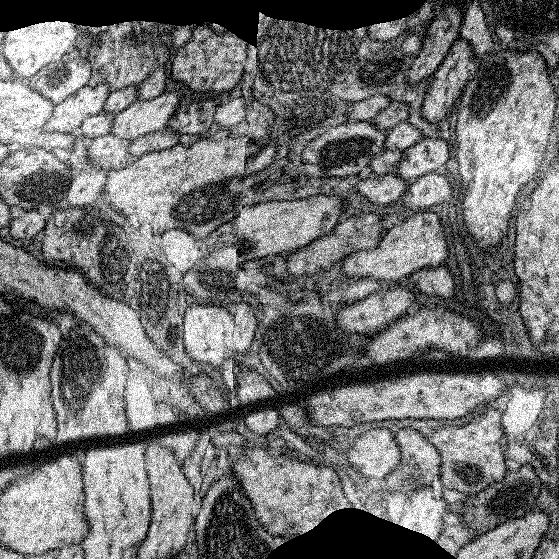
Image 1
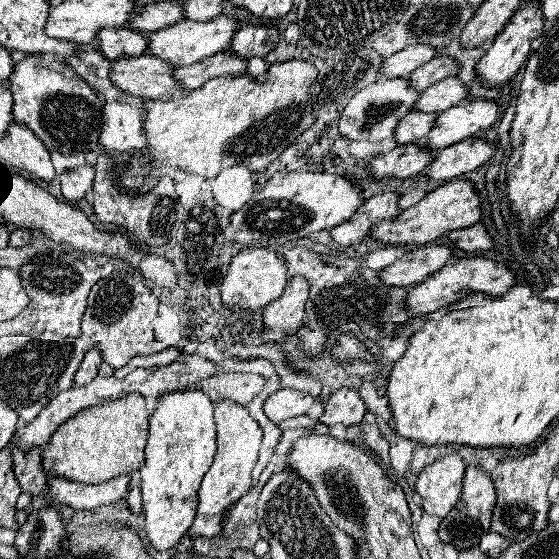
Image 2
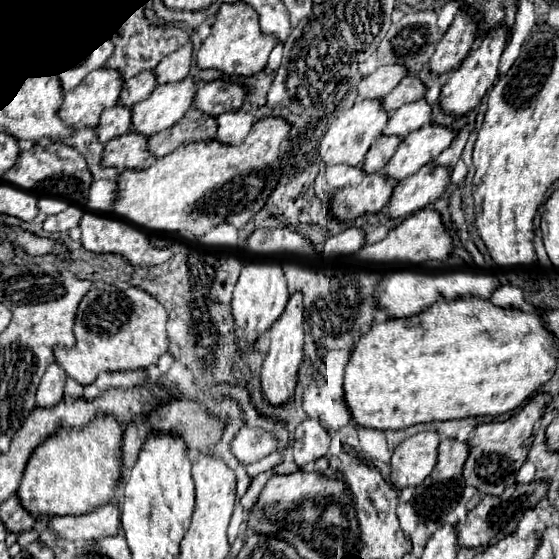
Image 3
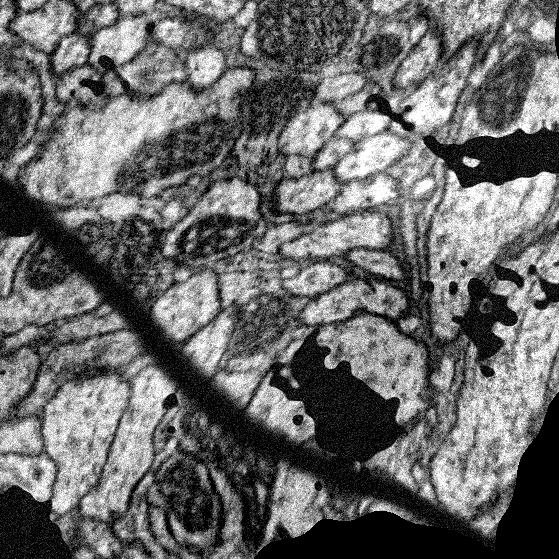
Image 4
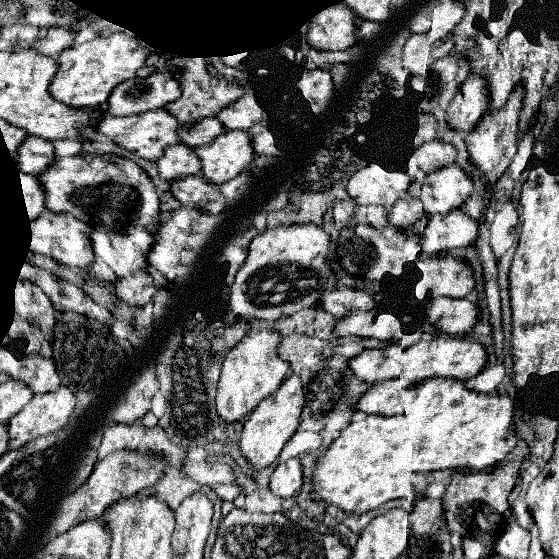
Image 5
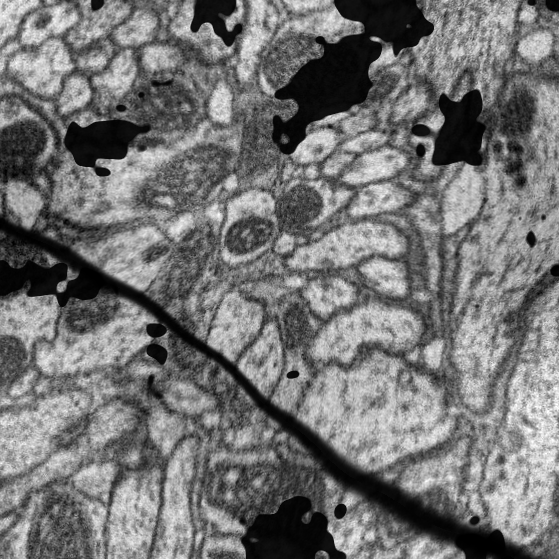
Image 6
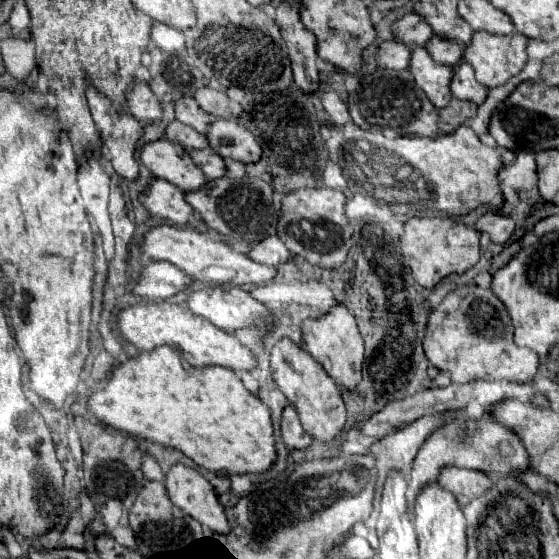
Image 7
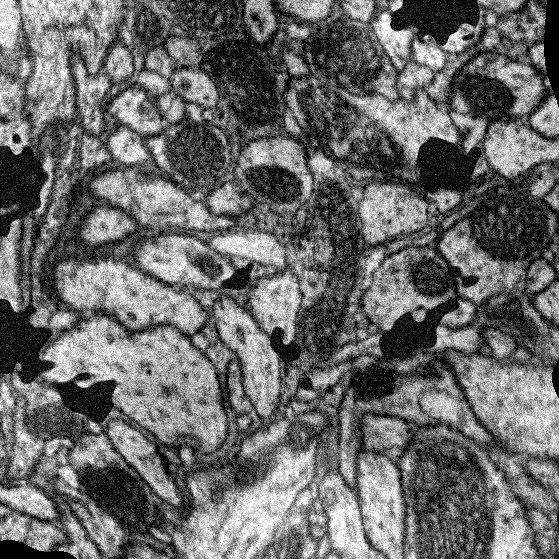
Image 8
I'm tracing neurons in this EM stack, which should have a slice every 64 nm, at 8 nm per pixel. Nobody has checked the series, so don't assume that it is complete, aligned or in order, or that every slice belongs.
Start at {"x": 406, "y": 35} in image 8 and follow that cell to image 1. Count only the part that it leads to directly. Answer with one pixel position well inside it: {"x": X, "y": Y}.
{"x": 140, "y": 118}

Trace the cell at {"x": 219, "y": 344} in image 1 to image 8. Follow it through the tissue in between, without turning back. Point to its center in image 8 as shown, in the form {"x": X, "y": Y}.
{"x": 275, "y": 302}

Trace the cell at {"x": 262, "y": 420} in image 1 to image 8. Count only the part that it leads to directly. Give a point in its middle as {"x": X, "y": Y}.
{"x": 234, "y": 391}

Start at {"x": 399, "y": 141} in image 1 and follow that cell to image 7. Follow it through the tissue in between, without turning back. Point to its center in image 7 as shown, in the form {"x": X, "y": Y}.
{"x": 187, "y": 136}

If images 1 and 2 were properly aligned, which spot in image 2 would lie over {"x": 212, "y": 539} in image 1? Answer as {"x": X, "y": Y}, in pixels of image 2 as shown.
{"x": 275, "y": 510}

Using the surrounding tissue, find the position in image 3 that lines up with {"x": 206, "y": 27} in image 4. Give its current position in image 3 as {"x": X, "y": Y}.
{"x": 233, "y": 91}

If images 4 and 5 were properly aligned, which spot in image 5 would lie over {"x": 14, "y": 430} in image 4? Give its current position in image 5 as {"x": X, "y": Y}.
{"x": 67, "y": 533}

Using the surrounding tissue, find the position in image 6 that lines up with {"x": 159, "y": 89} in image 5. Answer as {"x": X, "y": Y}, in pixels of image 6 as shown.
{"x": 63, "y": 13}

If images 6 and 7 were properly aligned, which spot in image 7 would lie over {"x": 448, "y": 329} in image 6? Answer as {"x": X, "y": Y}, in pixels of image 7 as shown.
{"x": 87, "y": 316}

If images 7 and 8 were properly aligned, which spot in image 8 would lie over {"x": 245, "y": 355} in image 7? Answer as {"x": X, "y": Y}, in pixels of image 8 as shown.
{"x": 186, "y": 306}

